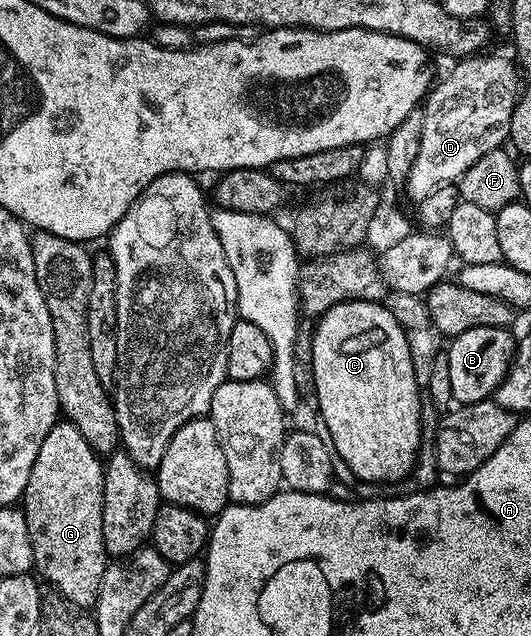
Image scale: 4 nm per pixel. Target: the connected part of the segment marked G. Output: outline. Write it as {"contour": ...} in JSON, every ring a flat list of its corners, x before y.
{"contour":[[57,421,53,429,49,429,45,441,41,441,37,461,33,461,33,469,21,500,21,510,27,519,29,541,35,558,34,570,40,576,43,574,49,582,55,583,59,590,56,592,68,603,84,609,94,608,95,598,101,589,101,577,109,562,101,533,104,466,104,460,96,455,89,441,81,437,81,429,69,422]]}

